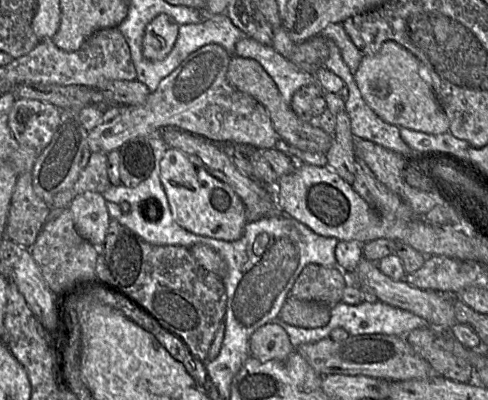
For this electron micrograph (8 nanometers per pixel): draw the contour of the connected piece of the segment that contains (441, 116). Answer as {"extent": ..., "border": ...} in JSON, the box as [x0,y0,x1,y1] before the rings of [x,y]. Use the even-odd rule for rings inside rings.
{"extent":[354,41,449,135],"border":[[[386,41],[374,54],[362,55],[354,78],[366,103],[384,122],[432,135],[449,133],[449,119],[426,81],[419,60],[395,41]]]}

